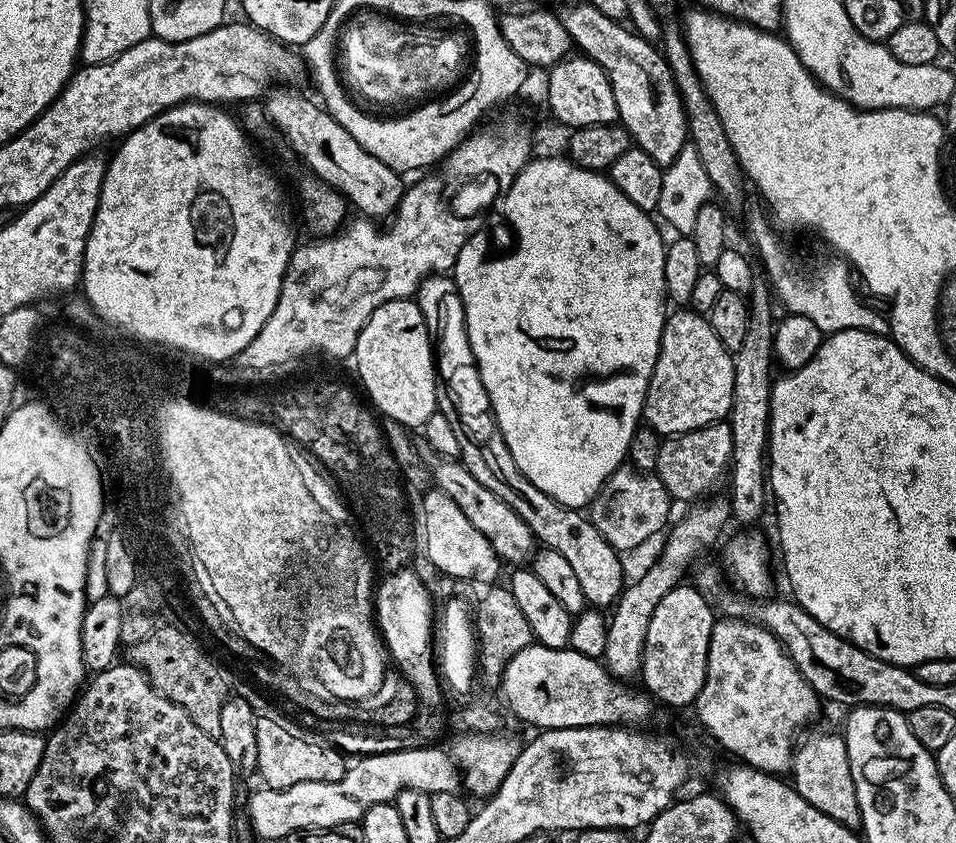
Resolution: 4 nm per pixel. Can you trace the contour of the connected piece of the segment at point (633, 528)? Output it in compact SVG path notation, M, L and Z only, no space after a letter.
M622 466L610 474L608 481L601 486L600 493L592 499L590 519L598 534L602 534L612 548L627 554L642 547L651 536L659 537L669 527L668 515L672 507L673 498L659 476L651 472L638 472L631 466Z

